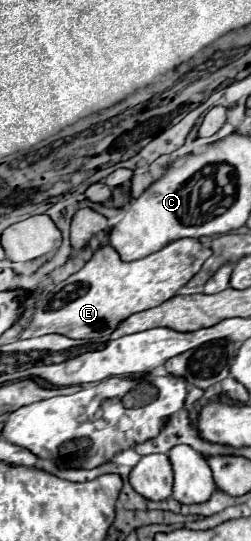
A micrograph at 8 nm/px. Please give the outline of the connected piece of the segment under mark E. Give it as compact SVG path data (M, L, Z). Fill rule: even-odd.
M178 239L144 259L126 263L114 247L106 245L98 249L78 273L54 285L54 289L42 297L30 319L30 327L24 329L20 339L48 333L58 333L70 339L110 339L112 331L130 315L172 299L178 289L200 271L210 255L212 249L204 247L198 239Z

